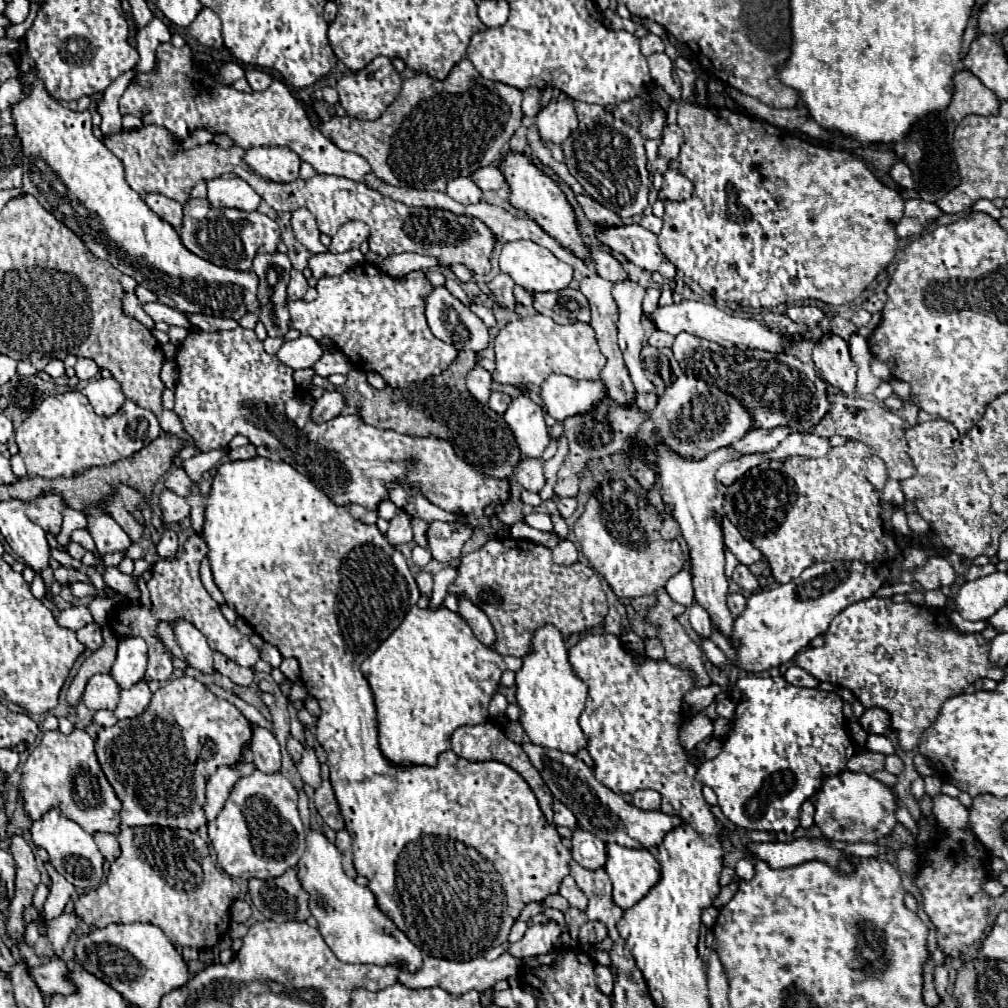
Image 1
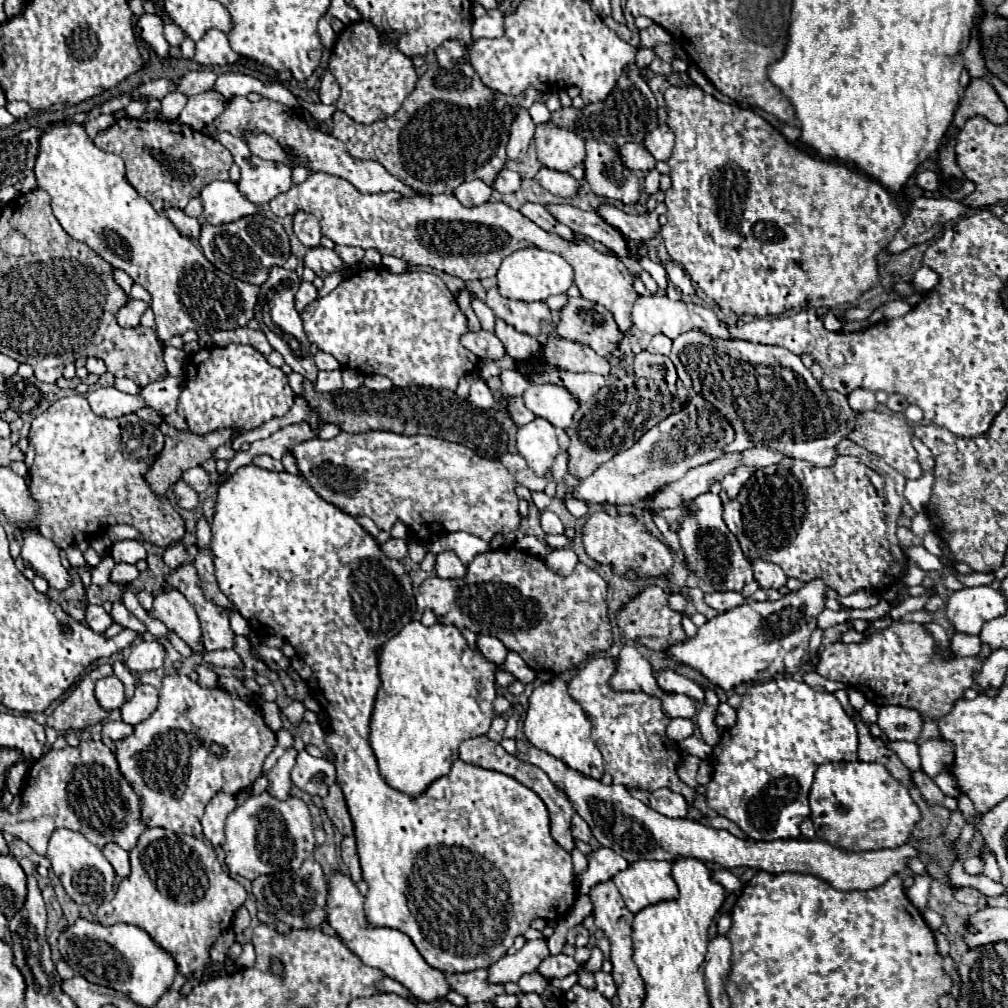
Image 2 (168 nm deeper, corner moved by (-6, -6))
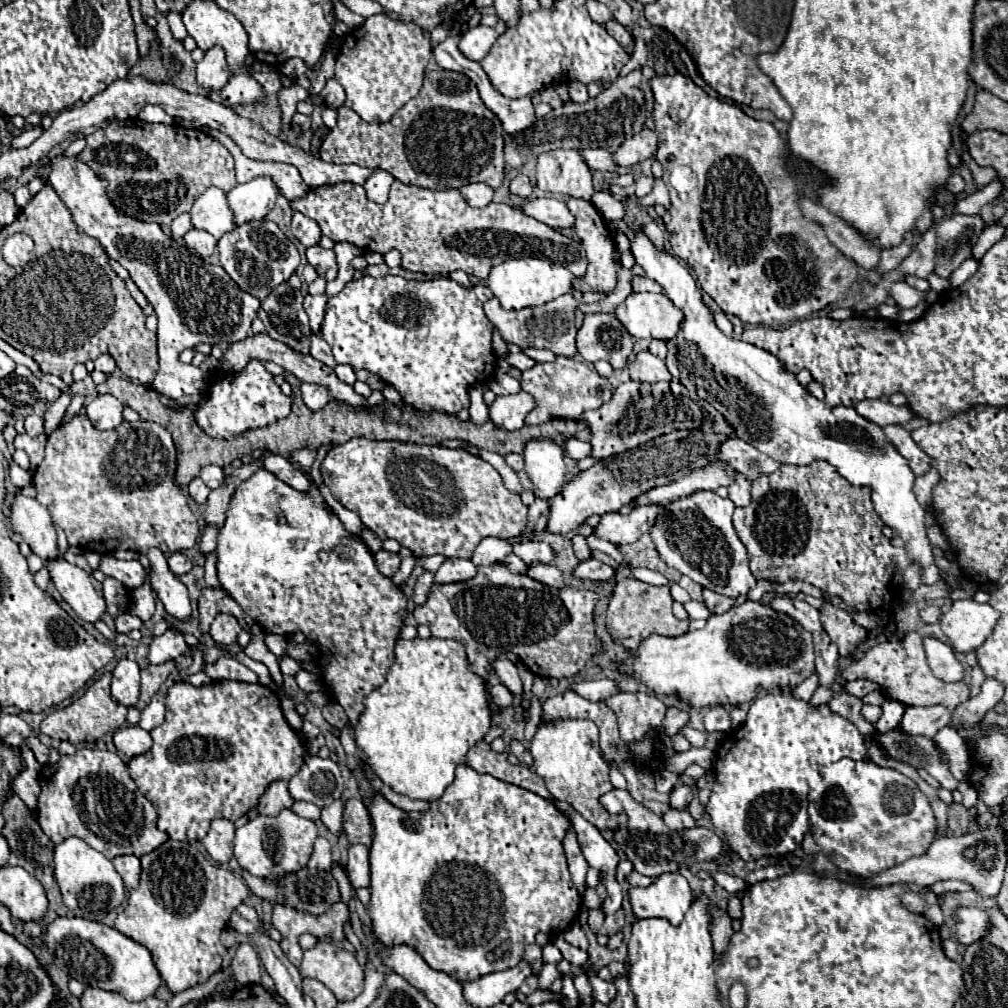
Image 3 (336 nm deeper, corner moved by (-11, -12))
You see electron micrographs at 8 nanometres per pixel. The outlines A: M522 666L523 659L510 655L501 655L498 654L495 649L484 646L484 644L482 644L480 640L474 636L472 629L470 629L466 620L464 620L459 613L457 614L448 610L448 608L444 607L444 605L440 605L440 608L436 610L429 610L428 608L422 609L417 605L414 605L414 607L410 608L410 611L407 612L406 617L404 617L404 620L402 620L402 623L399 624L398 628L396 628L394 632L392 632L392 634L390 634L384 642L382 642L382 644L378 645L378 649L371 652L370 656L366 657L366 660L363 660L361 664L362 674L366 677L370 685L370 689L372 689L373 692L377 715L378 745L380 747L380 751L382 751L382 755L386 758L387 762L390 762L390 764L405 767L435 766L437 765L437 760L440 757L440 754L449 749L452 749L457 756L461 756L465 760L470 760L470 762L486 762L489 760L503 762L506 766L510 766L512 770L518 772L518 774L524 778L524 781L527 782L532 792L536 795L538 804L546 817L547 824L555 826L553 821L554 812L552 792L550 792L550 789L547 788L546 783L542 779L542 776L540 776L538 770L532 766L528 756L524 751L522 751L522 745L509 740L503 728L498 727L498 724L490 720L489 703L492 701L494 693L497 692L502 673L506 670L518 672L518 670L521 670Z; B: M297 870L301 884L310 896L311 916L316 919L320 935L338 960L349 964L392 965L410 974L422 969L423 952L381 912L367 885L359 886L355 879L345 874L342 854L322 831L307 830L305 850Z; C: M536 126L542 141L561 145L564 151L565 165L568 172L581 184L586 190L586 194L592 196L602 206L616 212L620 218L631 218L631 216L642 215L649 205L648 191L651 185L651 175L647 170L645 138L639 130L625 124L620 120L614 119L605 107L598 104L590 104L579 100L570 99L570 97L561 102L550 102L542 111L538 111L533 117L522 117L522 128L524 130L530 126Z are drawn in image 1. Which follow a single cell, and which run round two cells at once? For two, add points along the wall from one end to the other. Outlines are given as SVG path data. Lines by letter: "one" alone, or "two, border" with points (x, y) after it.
A: two, border (490, 720), (458, 727), (451, 734), (451, 748)
B: one
C: two, border (573, 100), (572, 104), (578, 125), (561, 145)

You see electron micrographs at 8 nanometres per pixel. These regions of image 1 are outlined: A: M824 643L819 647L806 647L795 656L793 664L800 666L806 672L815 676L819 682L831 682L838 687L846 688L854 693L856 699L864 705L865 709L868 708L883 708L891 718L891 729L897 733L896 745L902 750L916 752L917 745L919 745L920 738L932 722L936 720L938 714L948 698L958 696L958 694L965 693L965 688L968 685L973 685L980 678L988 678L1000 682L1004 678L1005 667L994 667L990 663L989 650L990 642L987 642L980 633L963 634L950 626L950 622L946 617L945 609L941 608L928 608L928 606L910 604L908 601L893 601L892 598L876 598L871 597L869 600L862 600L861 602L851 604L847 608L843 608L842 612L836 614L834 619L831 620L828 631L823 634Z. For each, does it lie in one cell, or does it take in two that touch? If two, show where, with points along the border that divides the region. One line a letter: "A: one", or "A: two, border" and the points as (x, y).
A: one

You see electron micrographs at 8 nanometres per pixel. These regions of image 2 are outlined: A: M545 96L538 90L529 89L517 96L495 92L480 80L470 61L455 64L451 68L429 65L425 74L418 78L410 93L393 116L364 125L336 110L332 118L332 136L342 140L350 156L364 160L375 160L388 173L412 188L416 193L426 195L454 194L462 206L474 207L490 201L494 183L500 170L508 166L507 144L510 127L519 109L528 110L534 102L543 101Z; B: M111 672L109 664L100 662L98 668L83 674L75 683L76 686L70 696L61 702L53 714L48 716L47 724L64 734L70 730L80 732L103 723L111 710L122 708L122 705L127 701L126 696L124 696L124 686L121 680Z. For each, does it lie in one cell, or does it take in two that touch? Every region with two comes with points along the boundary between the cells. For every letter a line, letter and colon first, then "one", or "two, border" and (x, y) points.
A: two, border (490, 186), (479, 178), (468, 178), (453, 193)
B: two, border (112, 674), (102, 677), (94, 685), (95, 698), (107, 713)

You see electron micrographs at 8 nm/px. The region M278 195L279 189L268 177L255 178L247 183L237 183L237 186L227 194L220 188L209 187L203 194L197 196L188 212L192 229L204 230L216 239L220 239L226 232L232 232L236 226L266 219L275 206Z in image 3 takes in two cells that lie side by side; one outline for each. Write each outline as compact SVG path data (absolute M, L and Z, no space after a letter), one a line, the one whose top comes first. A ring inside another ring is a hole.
M260 177L237 183L226 195L229 209L233 211L233 223L239 226L266 219L275 206L279 189L271 178Z
M209 187L197 196L189 210L192 229L204 230L216 239L236 228L227 195L217 187Z

